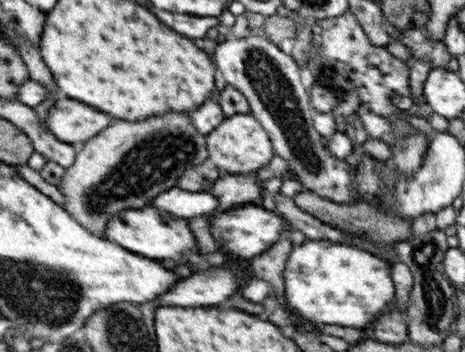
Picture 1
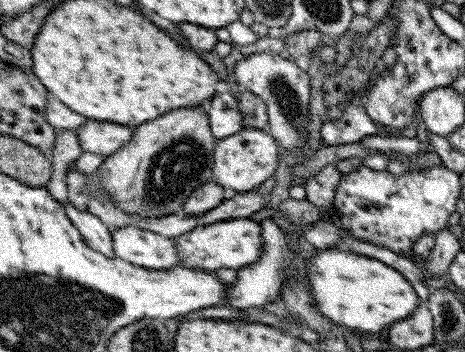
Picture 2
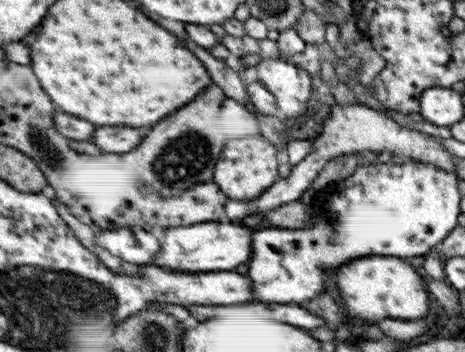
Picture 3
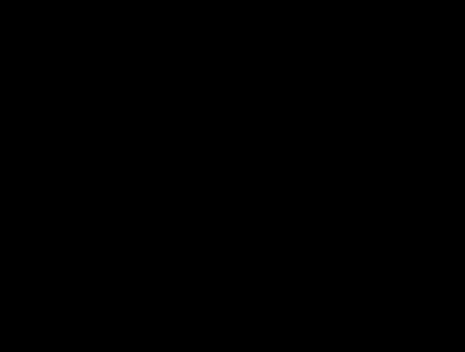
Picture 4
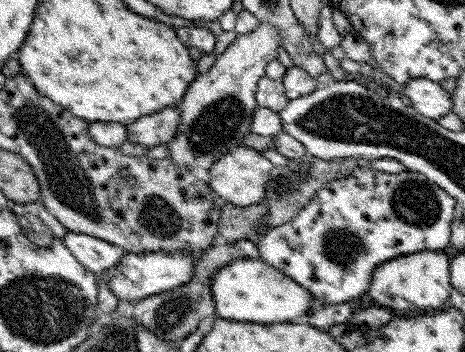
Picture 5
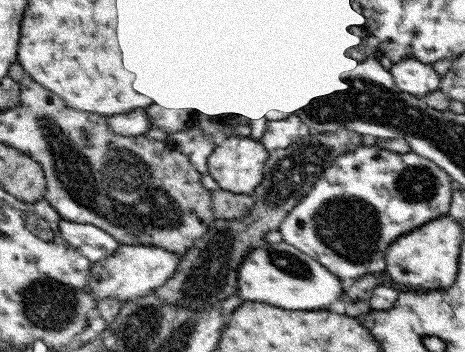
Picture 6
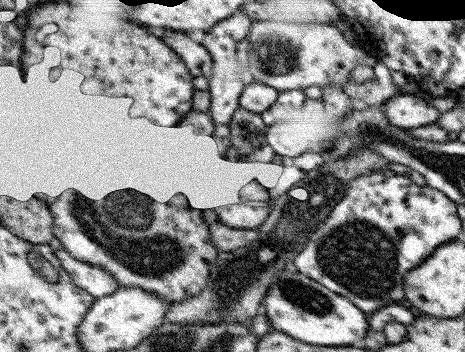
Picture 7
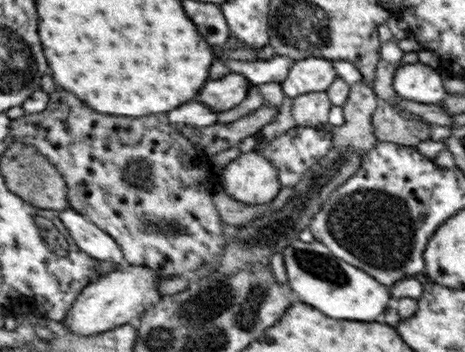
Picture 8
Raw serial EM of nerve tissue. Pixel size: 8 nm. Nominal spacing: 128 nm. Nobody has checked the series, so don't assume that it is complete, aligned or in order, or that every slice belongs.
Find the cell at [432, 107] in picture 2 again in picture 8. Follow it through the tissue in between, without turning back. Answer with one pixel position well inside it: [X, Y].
[417, 83]

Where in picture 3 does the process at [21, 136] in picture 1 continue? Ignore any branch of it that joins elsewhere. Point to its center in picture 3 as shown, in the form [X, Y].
[18, 170]

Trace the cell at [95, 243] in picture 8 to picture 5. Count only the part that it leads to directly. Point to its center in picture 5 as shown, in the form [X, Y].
[98, 255]

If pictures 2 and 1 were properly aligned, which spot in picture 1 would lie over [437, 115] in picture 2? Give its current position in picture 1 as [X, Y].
[436, 95]

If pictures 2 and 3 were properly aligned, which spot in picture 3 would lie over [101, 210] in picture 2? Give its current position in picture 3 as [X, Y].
[99, 210]

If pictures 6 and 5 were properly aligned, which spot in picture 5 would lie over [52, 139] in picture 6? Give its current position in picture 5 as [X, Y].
[49, 145]

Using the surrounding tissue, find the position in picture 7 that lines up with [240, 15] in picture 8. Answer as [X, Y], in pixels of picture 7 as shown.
[219, 45]

